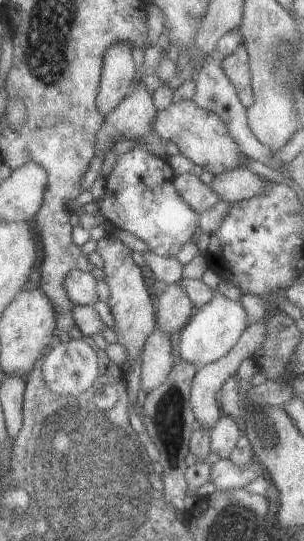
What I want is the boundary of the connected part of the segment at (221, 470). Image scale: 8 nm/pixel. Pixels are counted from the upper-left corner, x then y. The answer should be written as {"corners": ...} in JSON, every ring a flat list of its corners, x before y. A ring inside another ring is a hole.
{"corners":[[251,457,245,465,237,465,229,459,219,459,211,465,209,480,219,491,242,489,250,480,258,475,264,475,262,466]]}

